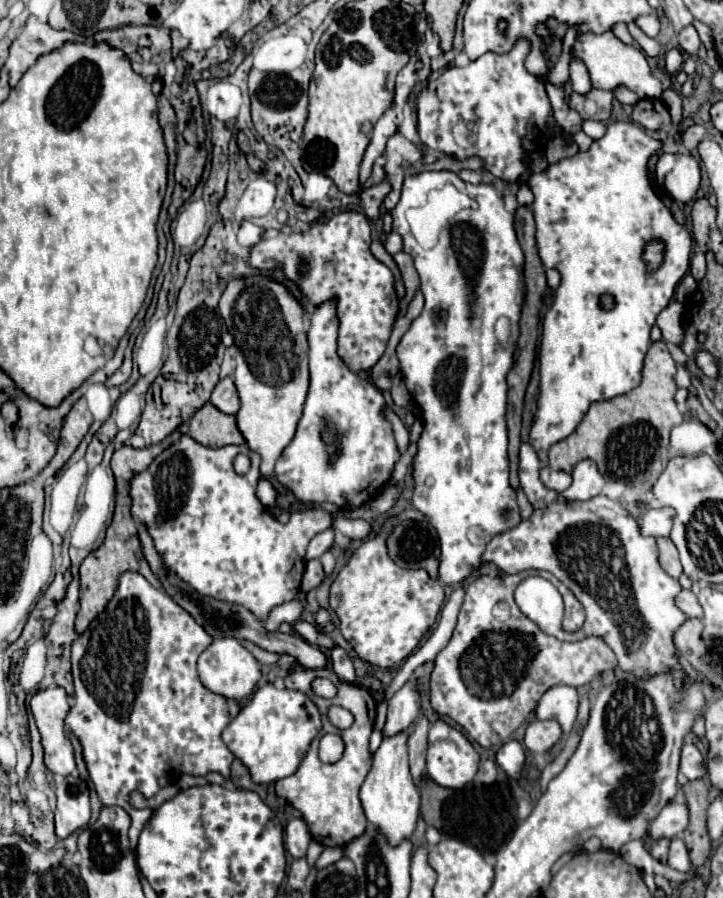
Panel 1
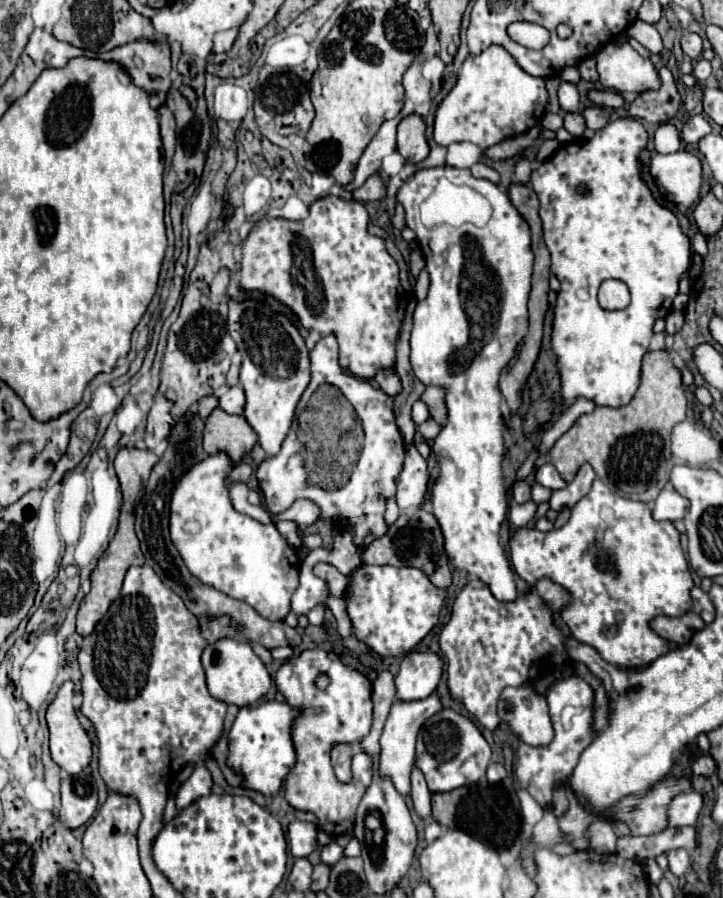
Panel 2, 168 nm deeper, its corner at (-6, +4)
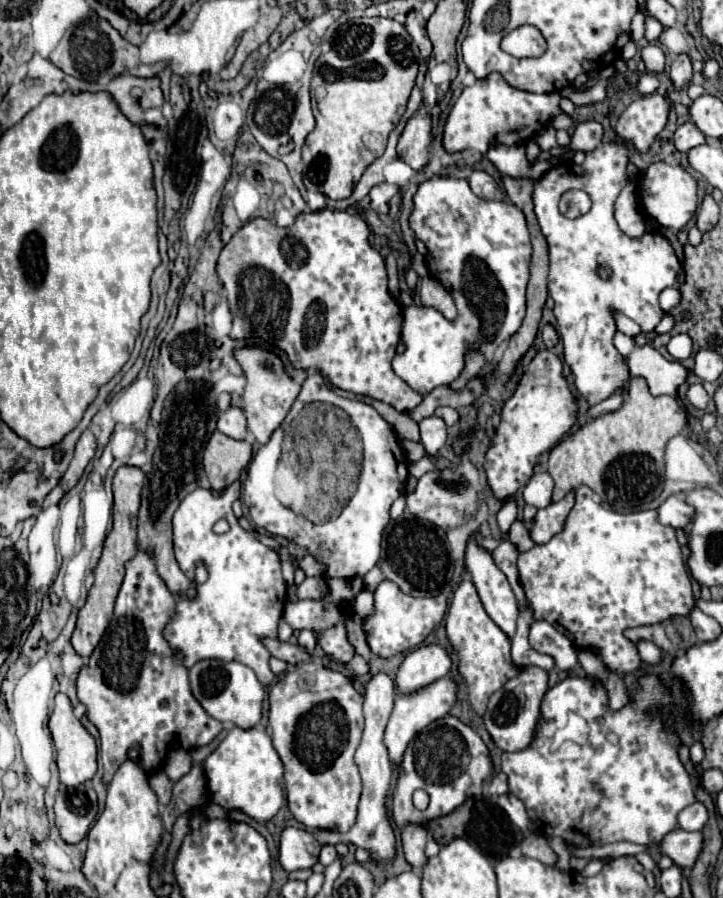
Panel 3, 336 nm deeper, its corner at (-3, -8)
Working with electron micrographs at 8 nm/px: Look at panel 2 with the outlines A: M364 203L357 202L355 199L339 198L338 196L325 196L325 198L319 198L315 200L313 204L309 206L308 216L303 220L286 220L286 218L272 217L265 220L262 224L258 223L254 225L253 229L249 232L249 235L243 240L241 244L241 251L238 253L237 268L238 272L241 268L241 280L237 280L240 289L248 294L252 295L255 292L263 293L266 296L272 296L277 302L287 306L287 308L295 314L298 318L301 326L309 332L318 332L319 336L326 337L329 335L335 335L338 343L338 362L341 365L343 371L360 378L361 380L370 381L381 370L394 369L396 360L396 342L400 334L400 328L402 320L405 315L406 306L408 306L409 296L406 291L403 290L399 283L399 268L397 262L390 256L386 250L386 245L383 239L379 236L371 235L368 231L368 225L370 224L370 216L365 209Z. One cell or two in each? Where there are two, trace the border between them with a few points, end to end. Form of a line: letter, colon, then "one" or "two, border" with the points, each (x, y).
A: one

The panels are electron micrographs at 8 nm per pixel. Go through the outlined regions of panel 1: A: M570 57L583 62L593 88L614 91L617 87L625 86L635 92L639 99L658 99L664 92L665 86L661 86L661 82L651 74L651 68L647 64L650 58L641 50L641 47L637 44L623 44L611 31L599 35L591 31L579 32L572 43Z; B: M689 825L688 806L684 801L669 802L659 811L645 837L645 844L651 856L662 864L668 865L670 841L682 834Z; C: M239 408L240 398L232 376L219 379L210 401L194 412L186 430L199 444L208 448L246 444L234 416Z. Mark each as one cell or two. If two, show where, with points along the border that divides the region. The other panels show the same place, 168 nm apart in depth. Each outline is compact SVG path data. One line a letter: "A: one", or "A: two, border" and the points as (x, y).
A: one
B: two, border (647, 837), (654, 841), (661, 838), (666, 838), (669, 841)
C: two, border (209, 401), (221, 411), (233, 415)

